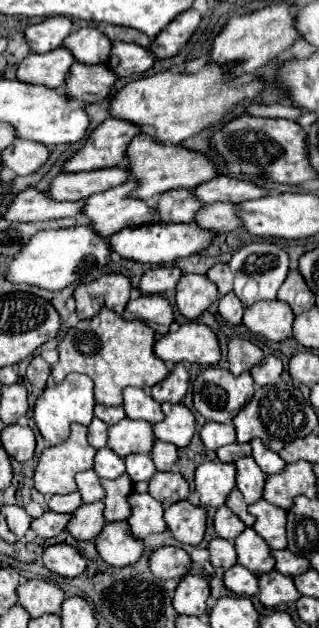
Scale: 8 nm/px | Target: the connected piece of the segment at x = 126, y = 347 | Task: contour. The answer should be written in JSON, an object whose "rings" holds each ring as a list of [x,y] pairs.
{"rings":[[[102,307],[98,315],[88,321],[80,321],[60,341],[60,359],[52,367],[52,379],[64,381],[70,373],[86,373],[94,381],[96,401],[102,405],[122,405],[124,387],[152,387],[168,377],[170,369],[162,359],[154,355],[156,333],[144,321],[124,321],[114,311]]]}

